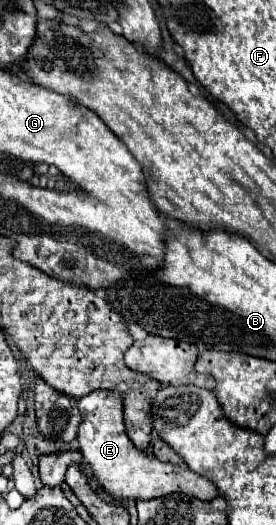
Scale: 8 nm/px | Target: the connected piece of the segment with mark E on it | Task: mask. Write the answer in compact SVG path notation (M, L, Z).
M95 390L89 392L79 400L81 410L81 424L77 432L79 452L83 454L85 462L93 470L93 476L97 478L97 484L101 490L111 494L117 500L153 500L167 494L187 494L195 496L199 500L213 500L219 492L213 482L207 478L195 474L185 464L165 464L159 462L155 456L147 456L145 452L137 450L133 442L127 438L125 426L123 426L123 406L121 398L107 390Z

